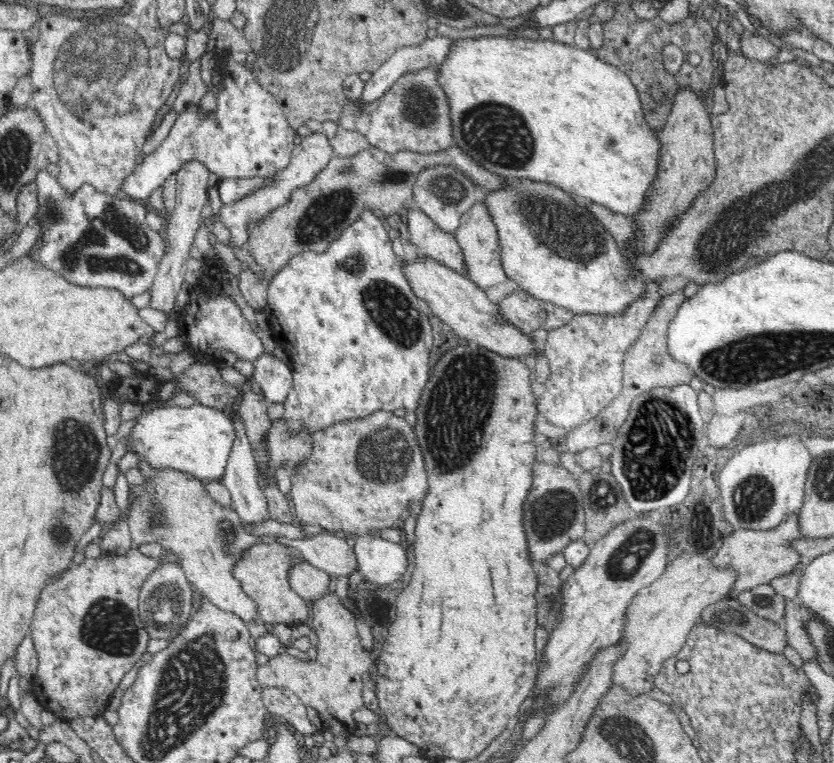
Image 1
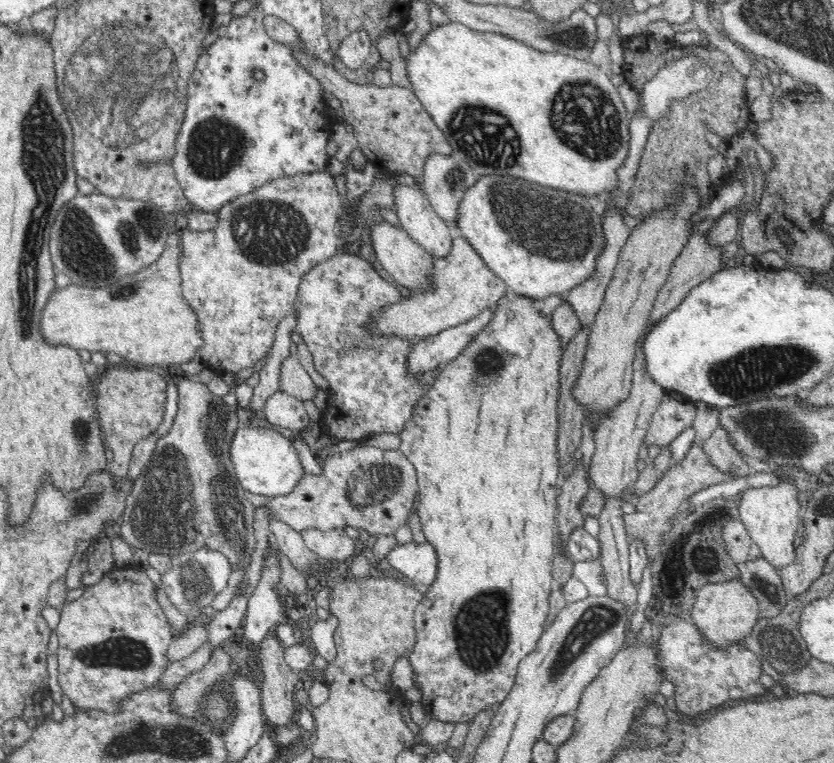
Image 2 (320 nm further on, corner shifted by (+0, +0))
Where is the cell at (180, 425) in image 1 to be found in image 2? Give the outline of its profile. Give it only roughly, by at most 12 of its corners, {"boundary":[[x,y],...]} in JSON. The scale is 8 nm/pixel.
{"boundary":[[238,426],[231,464],[248,493],[290,494],[306,475],[290,439]]}

